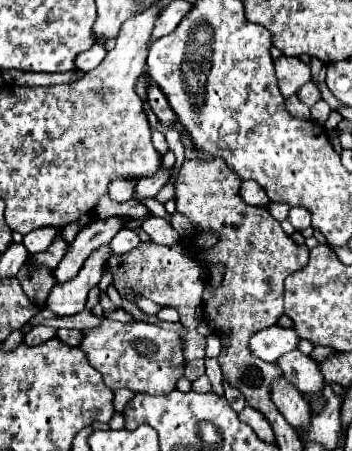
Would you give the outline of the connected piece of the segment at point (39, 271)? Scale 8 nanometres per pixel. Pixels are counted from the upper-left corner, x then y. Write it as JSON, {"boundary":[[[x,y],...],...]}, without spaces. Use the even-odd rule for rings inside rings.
{"boundary":[[[28,264],[20,268],[20,272],[16,274],[16,278],[20,280],[20,286],[24,290],[24,294],[40,308],[44,306],[48,294],[50,294],[50,288],[56,284],[52,274],[50,274],[50,268],[30,268]]]}

